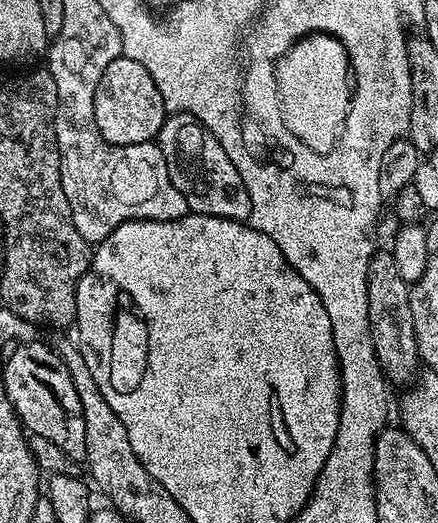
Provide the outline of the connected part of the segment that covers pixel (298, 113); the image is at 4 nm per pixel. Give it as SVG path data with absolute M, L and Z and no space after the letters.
M323 32L304 35L276 61L276 85L280 88L280 94L284 94L284 118L288 118L288 126L292 126L292 130L296 130L308 146L328 150L328 146L336 142L336 134L340 134L340 122L344 122L344 114L350 108L354 89L350 81L348 53L343 44Z

